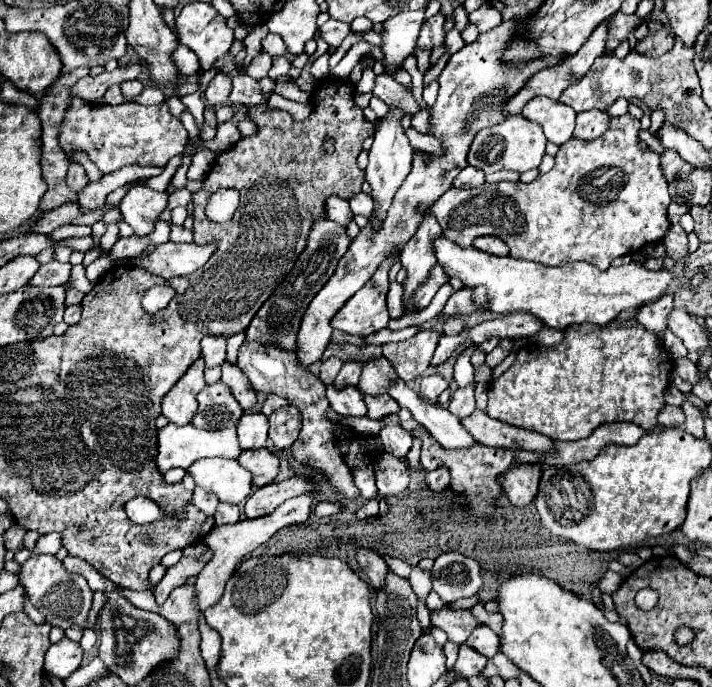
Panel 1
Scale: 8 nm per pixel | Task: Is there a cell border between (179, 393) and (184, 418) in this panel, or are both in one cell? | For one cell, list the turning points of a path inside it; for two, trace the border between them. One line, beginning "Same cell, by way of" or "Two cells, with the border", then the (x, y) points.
Same cell, by way of (184, 413)

